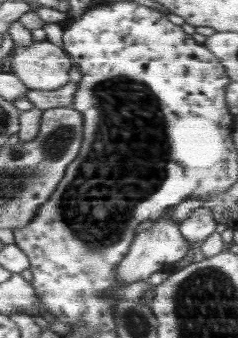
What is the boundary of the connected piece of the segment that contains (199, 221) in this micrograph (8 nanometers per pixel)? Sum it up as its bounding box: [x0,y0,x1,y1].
[180,207,217,262]

